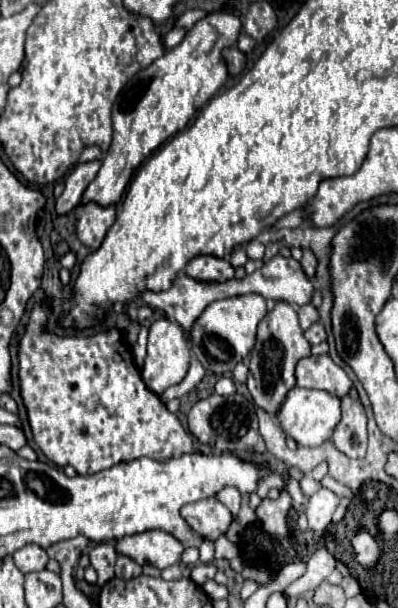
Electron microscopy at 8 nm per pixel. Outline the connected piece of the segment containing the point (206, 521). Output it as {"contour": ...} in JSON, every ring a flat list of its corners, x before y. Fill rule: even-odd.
{"contour":[[215,497,189,503,181,509,183,519,191,525,193,531,201,533,205,539,217,539,231,525,231,511,217,501]]}

